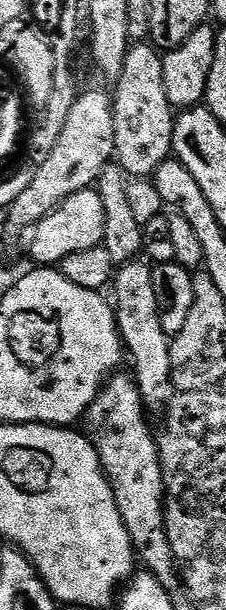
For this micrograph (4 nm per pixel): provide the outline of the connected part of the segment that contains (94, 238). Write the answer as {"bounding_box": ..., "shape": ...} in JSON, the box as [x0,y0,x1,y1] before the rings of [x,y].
{"bounding_box":[27,188,105,267],"shape":[[[98,188],[82,189],[69,199],[61,202],[47,217],[43,217],[30,230],[31,242],[27,245],[27,253],[39,267],[55,267],[65,259],[65,255],[73,255],[77,251],[89,251],[89,247],[103,244],[105,235],[105,206],[101,203]]]}

